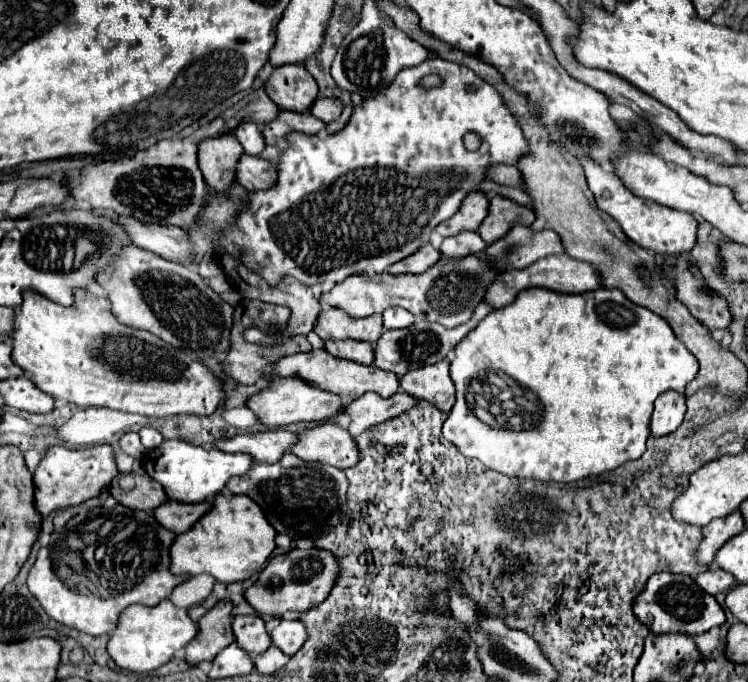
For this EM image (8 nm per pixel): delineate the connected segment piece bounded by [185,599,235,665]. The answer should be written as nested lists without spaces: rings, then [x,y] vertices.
[[[219,601],[197,621],[199,633],[195,635],[195,641],[191,641],[191,645],[185,647],[185,661],[189,665],[213,661],[217,653],[221,653],[227,645],[235,641],[231,631],[231,609],[231,601]]]

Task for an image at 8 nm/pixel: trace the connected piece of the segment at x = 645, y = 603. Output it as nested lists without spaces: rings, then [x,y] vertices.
[[[655,573],[633,601],[633,613],[639,623],[647,625],[653,633],[687,633],[697,635],[725,623],[725,613],[713,595],[703,593],[699,585],[687,575]]]

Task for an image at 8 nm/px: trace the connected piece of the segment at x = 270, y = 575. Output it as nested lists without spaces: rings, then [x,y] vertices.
[[[315,547],[293,549],[289,553],[273,557],[267,563],[267,567],[259,573],[255,585],[245,589],[245,599],[259,615],[281,617],[287,611],[305,613],[307,609],[313,609],[315,605],[325,601],[337,577],[339,577],[339,561],[335,561],[335,557],[331,557],[329,551],[315,549]]]

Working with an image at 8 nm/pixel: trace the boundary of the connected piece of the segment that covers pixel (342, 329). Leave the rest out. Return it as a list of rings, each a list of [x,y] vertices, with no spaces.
[[[339,309],[321,311],[317,325],[313,329],[323,341],[327,339],[355,339],[355,341],[379,341],[383,333],[381,315],[371,315],[367,319],[353,319]]]

